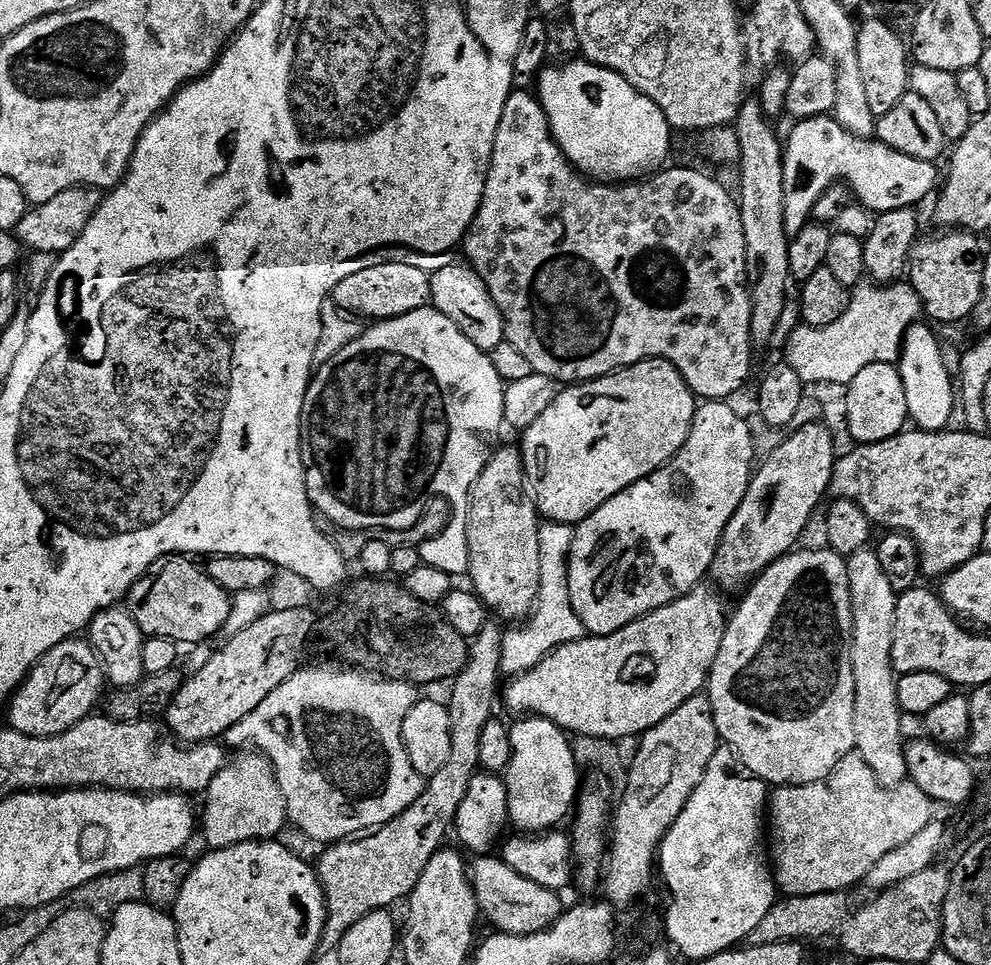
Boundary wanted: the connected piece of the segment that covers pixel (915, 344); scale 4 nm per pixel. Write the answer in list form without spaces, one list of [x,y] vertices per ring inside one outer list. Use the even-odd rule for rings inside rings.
[[[917,322],[906,330],[898,367],[902,386],[906,386],[909,421],[921,432],[943,432],[951,425],[948,423],[952,420],[952,411],[955,408],[957,411],[958,396],[956,400],[956,392],[952,389],[954,378],[944,362],[942,343],[927,326],[927,323]]]

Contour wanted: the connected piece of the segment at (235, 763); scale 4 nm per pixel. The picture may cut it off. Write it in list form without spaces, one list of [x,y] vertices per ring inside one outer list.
[[[259,754],[229,759],[224,769],[210,782],[208,801],[202,808],[202,836],[209,849],[233,848],[236,844],[263,842],[279,837],[286,825],[284,795],[271,764]]]

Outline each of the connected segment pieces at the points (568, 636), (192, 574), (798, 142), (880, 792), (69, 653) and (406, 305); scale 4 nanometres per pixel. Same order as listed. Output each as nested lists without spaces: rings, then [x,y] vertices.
[[[544,522],[538,534],[538,598],[532,615],[517,632],[507,631],[500,651],[500,670],[505,677],[517,678],[535,668],[545,656],[564,644],[585,639],[586,633],[570,602],[568,559],[576,533],[568,524]]]
[[[168,558],[143,576],[126,597],[126,607],[145,637],[172,640],[178,646],[200,644],[227,627],[231,597],[208,577],[203,567],[195,568],[188,558]]]
[[[831,115],[797,120],[783,145],[784,150],[784,222],[789,238],[799,237],[809,227],[814,202],[831,184],[845,183],[853,197],[868,212],[879,214],[903,208],[915,209],[928,195],[937,191],[942,172],[930,160],[898,154],[890,146],[873,138],[863,140],[850,130],[842,130]]]
[[[850,755],[832,771],[831,776],[826,780],[821,780],[818,784],[802,784],[799,786],[780,786],[771,793],[770,796],[770,817],[768,820],[768,848],[770,851],[770,862],[773,866],[773,875],[776,877],[777,889],[789,899],[796,897],[822,896],[824,894],[843,893],[846,889],[860,883],[862,884],[874,866],[894,850],[904,846],[914,840],[929,824],[933,823],[932,808],[934,802],[924,793],[917,784],[911,782],[903,786],[889,790],[881,787],[876,781],[875,774],[862,759],[855,755]]]
[[[84,638],[64,640],[32,667],[20,689],[7,705],[11,731],[34,738],[57,736],[93,715],[96,703],[105,695],[106,677],[92,645]]]
[[[389,246],[367,253],[360,257],[356,276],[360,284],[352,280],[337,279],[330,293],[331,303],[337,308],[355,314],[357,317],[373,316],[373,321],[389,320],[425,307],[431,301],[430,272],[420,265],[421,257],[417,253],[399,246]]]

